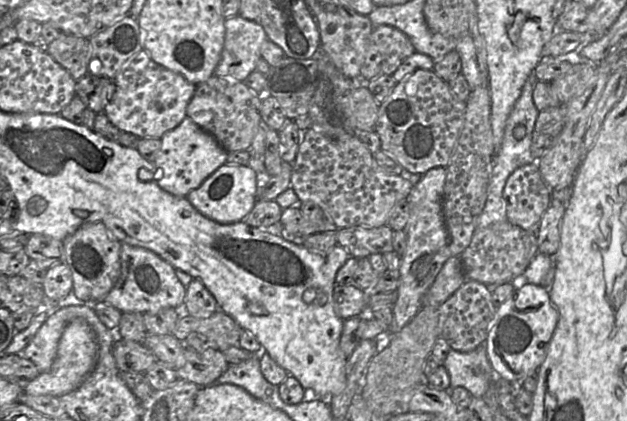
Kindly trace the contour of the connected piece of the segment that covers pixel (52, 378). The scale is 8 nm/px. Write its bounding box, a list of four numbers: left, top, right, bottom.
[22,318,98,398]

